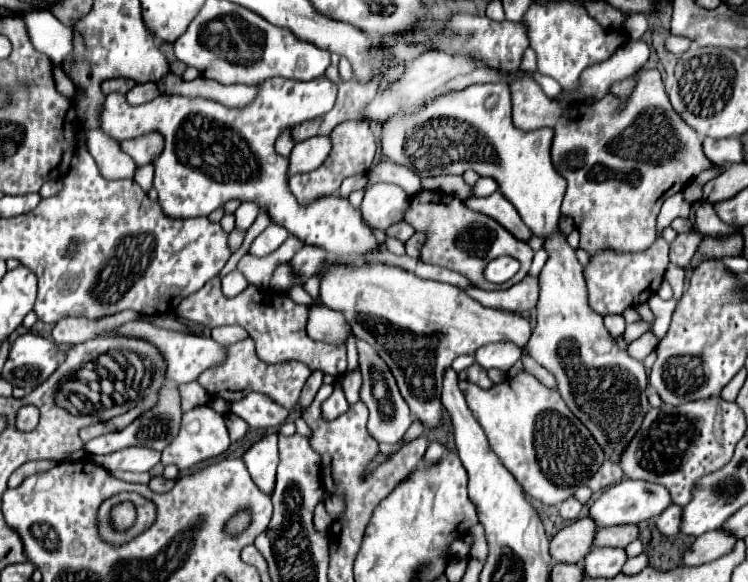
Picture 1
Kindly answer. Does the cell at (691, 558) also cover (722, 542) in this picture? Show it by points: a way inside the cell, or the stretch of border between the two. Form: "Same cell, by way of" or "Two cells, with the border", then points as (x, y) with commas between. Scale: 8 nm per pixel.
Same cell, by way of (706, 546)

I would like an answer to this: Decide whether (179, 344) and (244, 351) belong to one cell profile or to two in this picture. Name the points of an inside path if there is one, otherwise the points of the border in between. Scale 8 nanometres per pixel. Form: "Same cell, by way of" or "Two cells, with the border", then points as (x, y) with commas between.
Two cells, with the border (196, 381), (204, 371), (218, 367), (226, 361), (228, 355), (227, 348)

